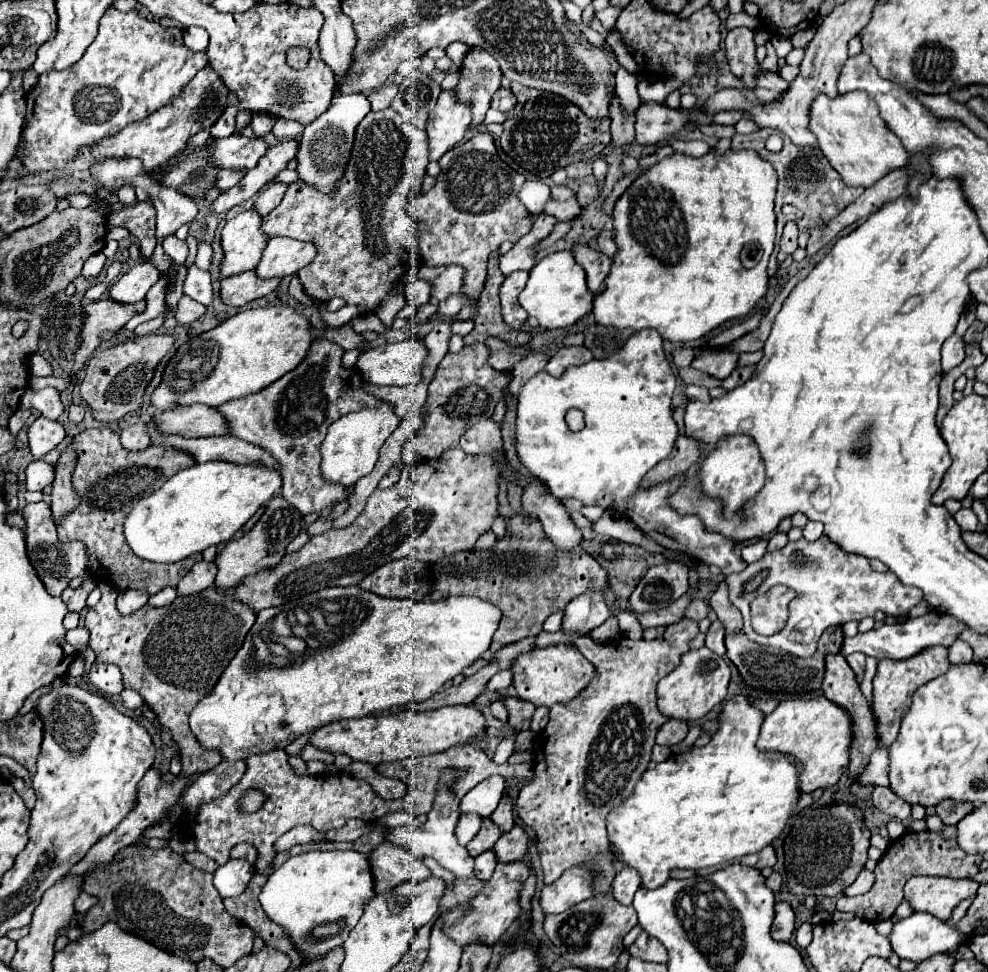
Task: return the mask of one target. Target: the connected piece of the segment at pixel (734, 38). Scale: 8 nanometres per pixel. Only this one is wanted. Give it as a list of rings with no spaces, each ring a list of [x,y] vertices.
[[[736,27],[726,35],[726,59],[734,75],[738,75],[746,87],[754,89],[754,73],[758,61],[754,55],[754,31],[748,27]]]

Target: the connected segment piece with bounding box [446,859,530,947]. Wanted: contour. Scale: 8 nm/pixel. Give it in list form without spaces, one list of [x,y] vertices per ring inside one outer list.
[[[524,859],[514,861],[514,863],[498,863],[494,875],[486,883],[486,889],[482,889],[482,893],[478,893],[478,899],[472,901],[472,909],[458,907],[448,913],[446,933],[450,933],[450,937],[454,937],[462,947],[468,945],[470,941],[482,941],[488,945],[498,943],[502,933],[514,921],[518,921],[522,913],[520,891],[522,891],[526,877],[530,877],[530,865]]]

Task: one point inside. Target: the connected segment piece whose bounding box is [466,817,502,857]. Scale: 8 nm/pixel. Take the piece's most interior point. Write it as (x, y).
(489, 833)

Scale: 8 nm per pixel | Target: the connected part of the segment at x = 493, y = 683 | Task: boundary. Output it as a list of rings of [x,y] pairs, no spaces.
[[[504,669],[502,673],[496,673],[488,683],[486,683],[486,691],[506,691],[512,685],[512,671]]]

